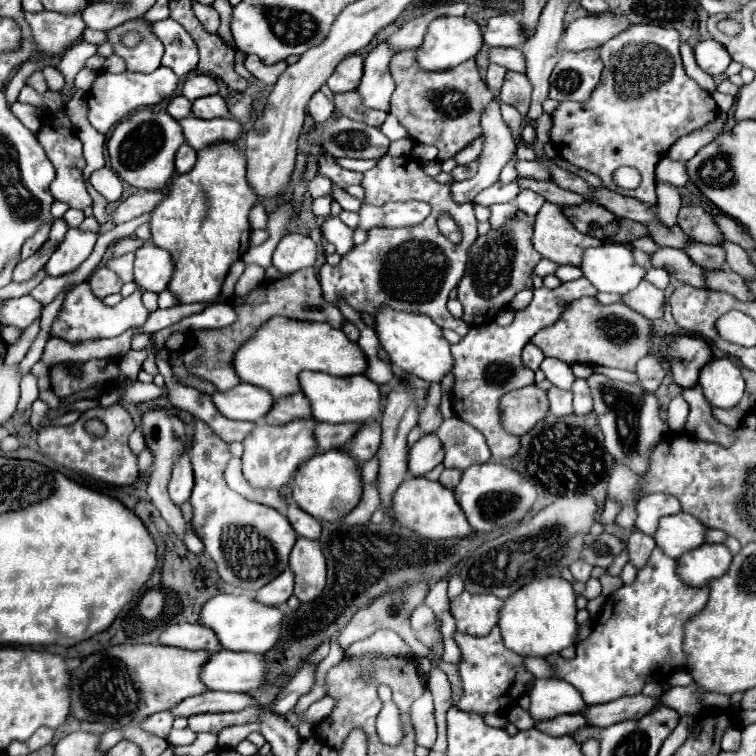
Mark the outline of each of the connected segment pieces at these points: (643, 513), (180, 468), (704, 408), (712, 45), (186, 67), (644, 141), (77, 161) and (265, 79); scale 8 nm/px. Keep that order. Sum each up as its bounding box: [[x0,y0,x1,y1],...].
[[636,495,680,535],[168,453,192,507],[682,387,736,447],[694,39,732,75],[152,19,198,77],[550,25,718,204],[38,110,92,209],[244,55,286,85]]

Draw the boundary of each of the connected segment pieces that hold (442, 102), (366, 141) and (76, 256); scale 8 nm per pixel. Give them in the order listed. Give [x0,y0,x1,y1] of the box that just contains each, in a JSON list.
[[390,49,492,161],[310,115,388,159],[46,227,96,277]]

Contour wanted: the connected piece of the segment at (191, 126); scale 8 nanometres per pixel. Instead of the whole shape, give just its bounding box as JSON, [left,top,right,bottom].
[180,117,244,151]

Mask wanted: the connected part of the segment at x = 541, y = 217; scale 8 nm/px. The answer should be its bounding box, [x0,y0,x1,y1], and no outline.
[534,203,602,267]

